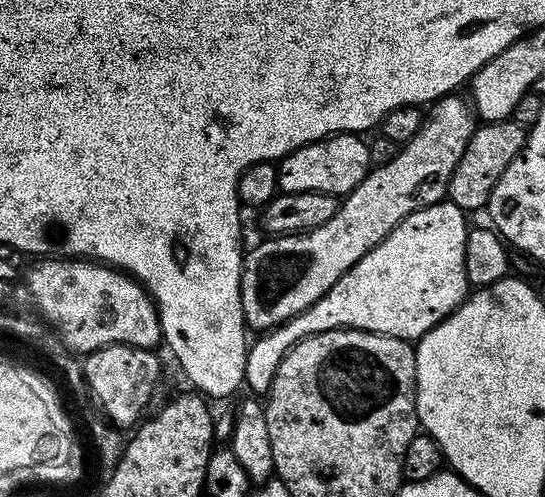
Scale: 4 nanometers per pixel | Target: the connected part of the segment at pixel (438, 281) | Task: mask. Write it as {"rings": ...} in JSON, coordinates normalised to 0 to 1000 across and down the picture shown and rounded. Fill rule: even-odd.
{"rings":[[[822,402],[763,423],[754,435],[747,435],[694,495],[681,499],[681,507],[673,507],[673,515],[659,523],[659,531],[644,537],[593,598],[578,604],[571,620],[527,644],[517,656],[466,678],[472,682],[455,690],[450,706],[448,775],[459,777],[466,795],[492,795],[505,765],[505,748],[512,748],[512,732],[519,732],[519,716],[527,716],[527,708],[534,708],[541,692],[572,672],[631,662],[677,664],[684,672],[763,684],[804,656],[835,618],[853,606],[864,584],[853,545],[853,485],[862,467],[862,457],[853,455],[853,439],[855,425]]]}

